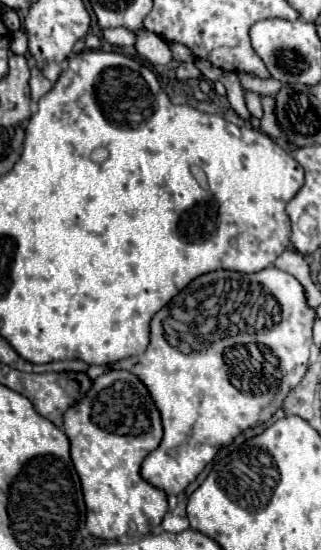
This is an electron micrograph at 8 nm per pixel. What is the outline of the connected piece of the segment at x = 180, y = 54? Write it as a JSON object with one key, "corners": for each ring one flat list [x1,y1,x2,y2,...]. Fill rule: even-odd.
{"corners":[[169,42,168,46,173,54,173,60,177,62,192,62,196,59,192,52,182,44]]}

